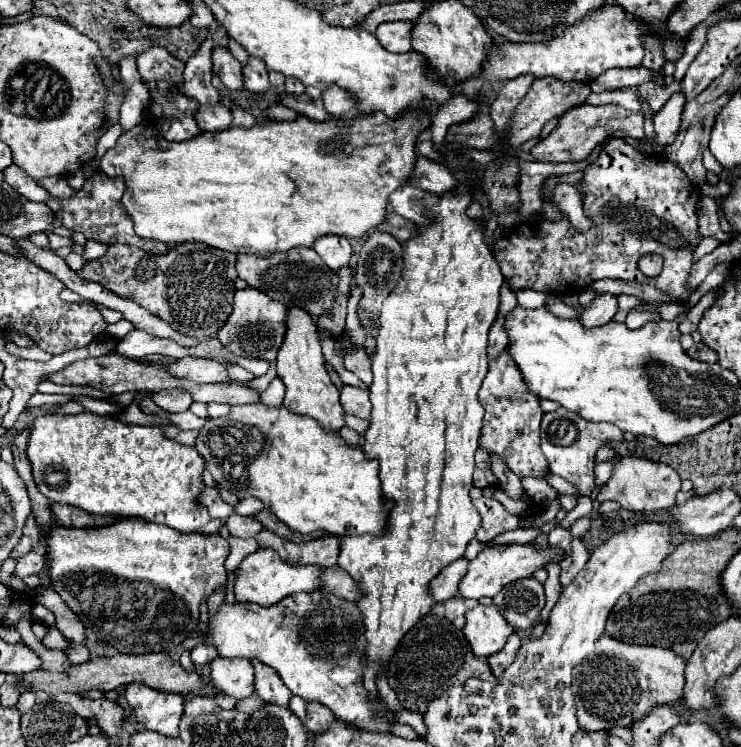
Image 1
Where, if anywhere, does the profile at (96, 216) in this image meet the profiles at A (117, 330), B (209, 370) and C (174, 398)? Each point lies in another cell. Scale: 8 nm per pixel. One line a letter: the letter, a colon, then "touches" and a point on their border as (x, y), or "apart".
A: apart
B: apart
C: apart

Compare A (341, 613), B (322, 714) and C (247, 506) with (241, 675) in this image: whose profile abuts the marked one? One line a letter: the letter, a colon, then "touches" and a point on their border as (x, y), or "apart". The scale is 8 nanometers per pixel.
A: touches (234, 657)
B: apart
C: apart

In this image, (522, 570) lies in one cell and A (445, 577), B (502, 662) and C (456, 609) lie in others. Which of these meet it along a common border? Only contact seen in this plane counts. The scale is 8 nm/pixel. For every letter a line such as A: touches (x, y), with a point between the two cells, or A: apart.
A: touches (461, 577)
B: apart
C: touches (467, 598)

